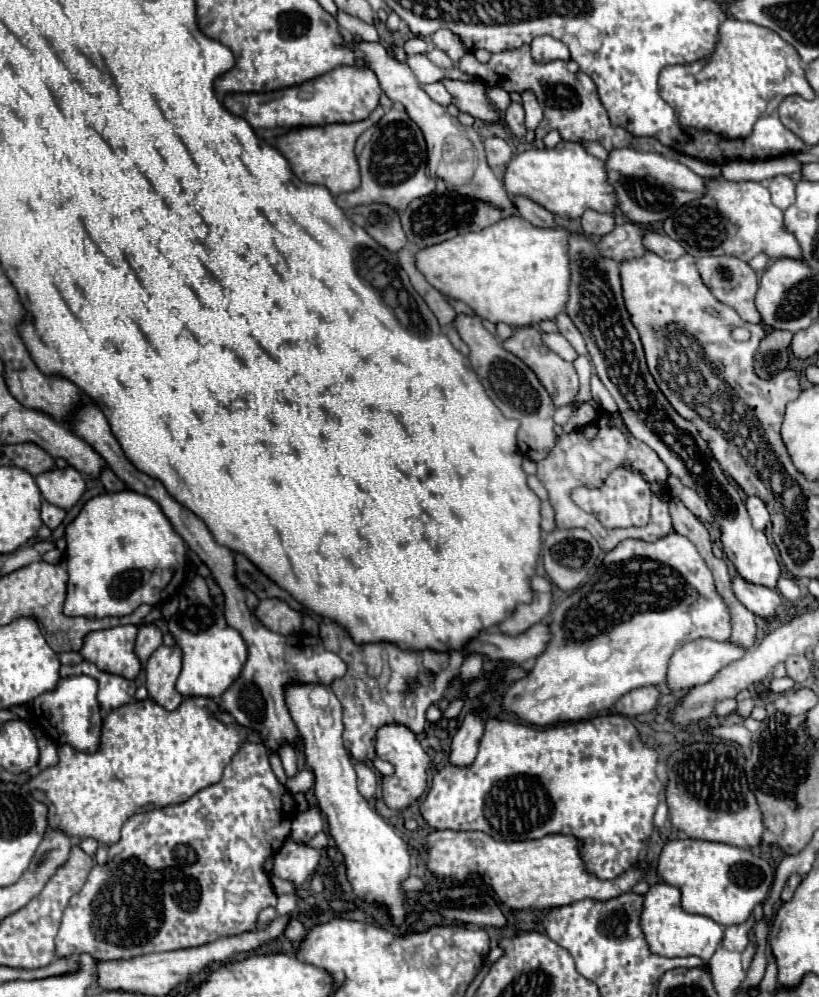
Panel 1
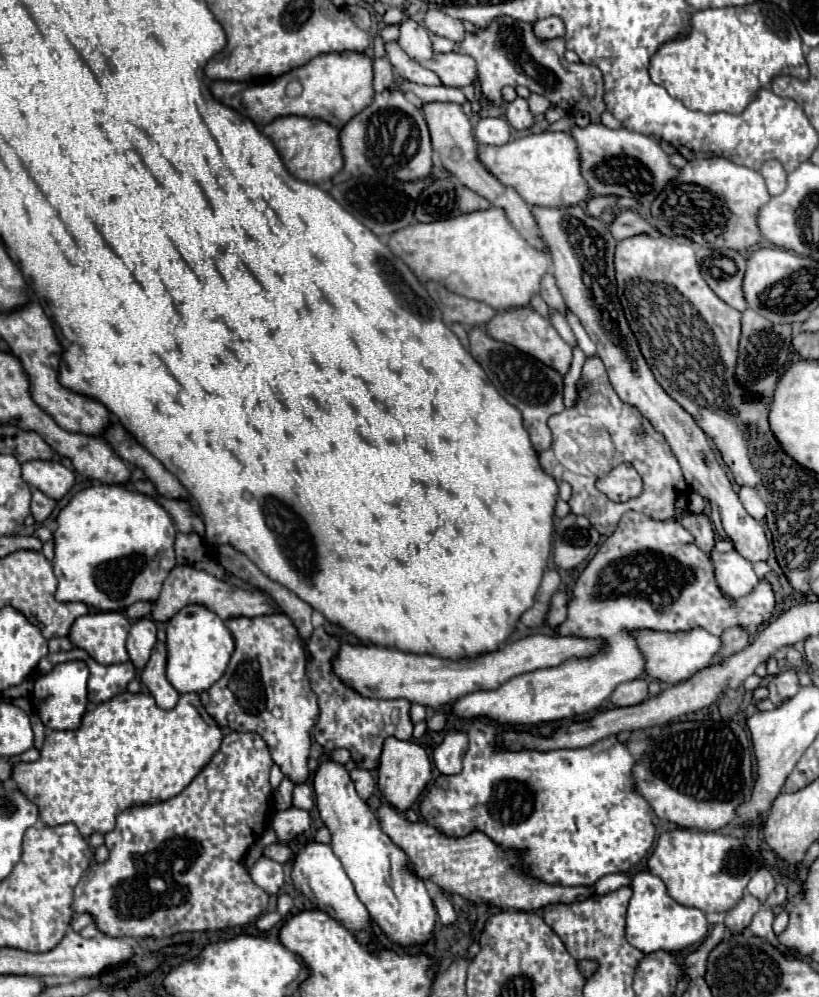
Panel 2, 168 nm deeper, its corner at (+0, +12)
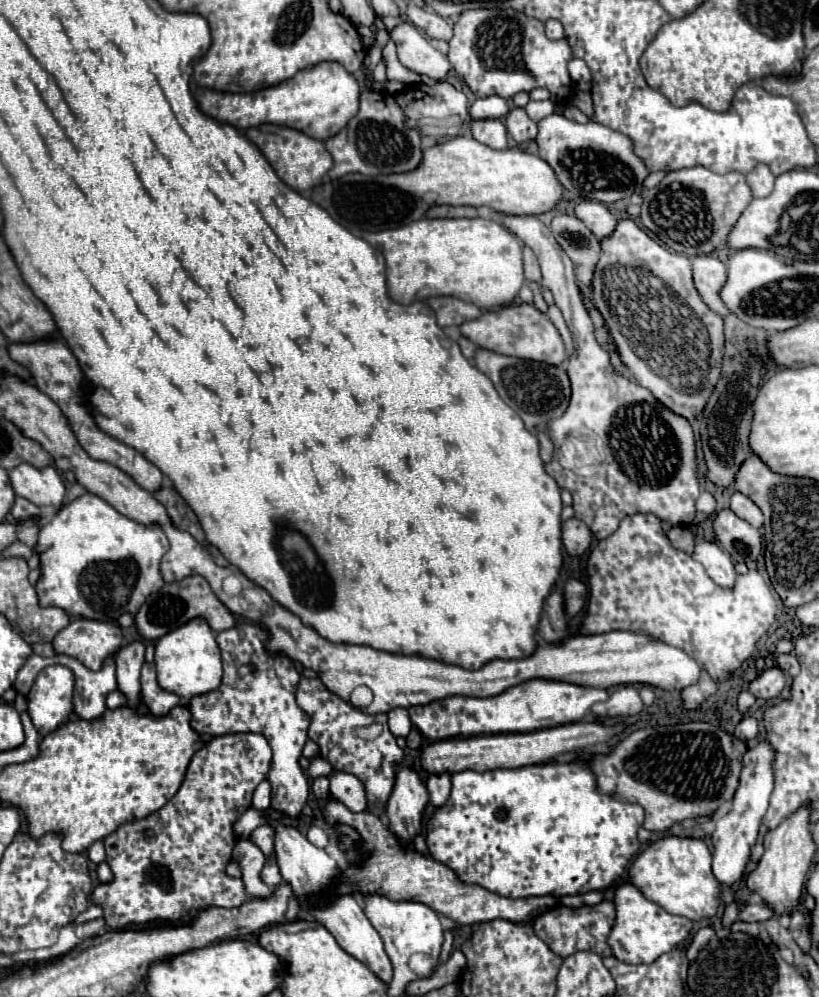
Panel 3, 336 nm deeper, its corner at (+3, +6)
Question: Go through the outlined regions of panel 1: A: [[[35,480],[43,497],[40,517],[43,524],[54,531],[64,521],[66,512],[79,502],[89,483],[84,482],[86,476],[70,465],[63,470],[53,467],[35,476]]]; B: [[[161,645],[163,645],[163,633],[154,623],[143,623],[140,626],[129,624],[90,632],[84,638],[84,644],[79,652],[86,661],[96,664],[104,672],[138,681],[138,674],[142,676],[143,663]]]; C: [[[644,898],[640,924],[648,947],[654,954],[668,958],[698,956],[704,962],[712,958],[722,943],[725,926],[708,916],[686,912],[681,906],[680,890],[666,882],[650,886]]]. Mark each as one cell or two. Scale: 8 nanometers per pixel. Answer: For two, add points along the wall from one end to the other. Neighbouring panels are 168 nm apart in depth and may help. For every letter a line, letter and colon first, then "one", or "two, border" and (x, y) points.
A: two, border (43, 499), (55, 505), (66, 511)
B: two, border (139, 626), (134, 642), (134, 650), (135, 654), (143, 662)
C: one

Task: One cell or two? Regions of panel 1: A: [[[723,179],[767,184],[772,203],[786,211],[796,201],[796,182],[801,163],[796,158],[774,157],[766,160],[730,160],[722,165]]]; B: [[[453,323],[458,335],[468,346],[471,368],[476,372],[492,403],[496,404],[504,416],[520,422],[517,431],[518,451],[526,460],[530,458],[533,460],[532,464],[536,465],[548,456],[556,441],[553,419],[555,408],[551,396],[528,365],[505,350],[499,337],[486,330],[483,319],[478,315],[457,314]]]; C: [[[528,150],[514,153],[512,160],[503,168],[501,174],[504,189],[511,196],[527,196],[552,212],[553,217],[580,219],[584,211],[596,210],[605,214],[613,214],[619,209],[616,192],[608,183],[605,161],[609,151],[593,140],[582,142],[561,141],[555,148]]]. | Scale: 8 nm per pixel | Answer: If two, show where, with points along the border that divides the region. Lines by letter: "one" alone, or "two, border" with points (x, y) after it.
A: two, border (796, 181), (787, 174), (779, 174), (772, 177), (767, 184)
B: one
C: two, border (581, 143), (589, 153), (604, 161)

